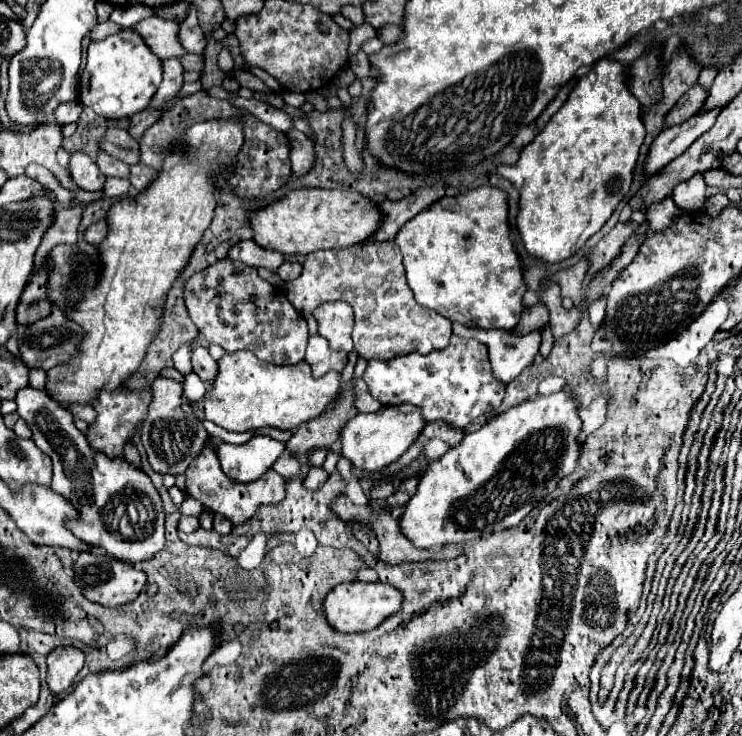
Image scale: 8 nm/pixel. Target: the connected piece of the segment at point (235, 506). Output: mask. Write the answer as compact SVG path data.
M214 447L204 449L198 455L198 459L194 459L194 463L190 463L190 467L186 469L186 493L198 499L206 511L220 513L234 525L242 525L248 519L252 519L252 515L264 505L278 505L280 501L284 501L286 497L284 483L286 483L284 477L278 475L274 469L268 469L260 479L250 481L250 483L230 481L220 469L220 463L214 455Z

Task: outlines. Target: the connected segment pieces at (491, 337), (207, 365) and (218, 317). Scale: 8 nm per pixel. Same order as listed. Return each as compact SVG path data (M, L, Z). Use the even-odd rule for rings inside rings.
M452 323L452 333L460 337L474 337L488 345L492 373L504 383L518 377L536 357L542 341L542 329L534 329L526 335L512 335L506 329L468 329L460 323Z
M192 343L190 349L192 349L192 351L190 351L190 357L192 357L192 369L194 369L194 373L196 373L204 383L210 383L210 379L214 379L216 361L210 357L208 347L202 347L202 345Z
M232 259L216 261L190 277L184 289L184 301L190 319L208 343L222 345L228 353L248 349L258 359L278 365L304 359L308 345L304 317L290 305L286 293L260 279L254 267L234 263Z

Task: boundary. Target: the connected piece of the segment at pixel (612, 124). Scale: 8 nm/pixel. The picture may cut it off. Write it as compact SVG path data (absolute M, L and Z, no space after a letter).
M602 59L588 75L584 75L568 101L546 123L546 127L520 151L520 159L514 165L500 165L498 175L506 177L520 193L520 209L516 227L528 255L546 263L560 263L574 255L602 225L608 221L618 201L630 191L634 165L640 145L644 141L642 105L626 91L626 79L622 79L622 63Z

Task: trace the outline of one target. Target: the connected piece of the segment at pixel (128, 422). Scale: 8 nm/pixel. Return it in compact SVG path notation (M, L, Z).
M106 391L98 397L98 403L94 403L94 409L98 411L98 419L94 425L90 425L86 437L94 451L102 451L110 457L122 457L122 449L128 441L132 441L134 429L142 423L140 419L146 419L146 407L150 403L150 391L144 393L124 393L124 391Z

